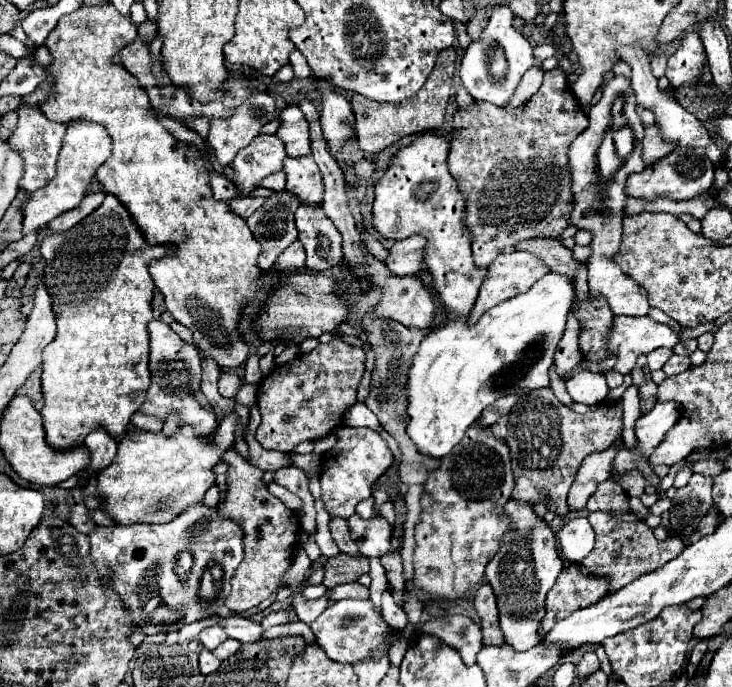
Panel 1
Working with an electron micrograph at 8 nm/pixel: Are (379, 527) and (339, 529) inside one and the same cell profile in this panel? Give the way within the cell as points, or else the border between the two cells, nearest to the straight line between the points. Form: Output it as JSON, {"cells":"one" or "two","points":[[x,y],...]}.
{"cells":"two","points":[[348,519],[351,538],[354,540],[356,547],[358,547],[360,555]]}

